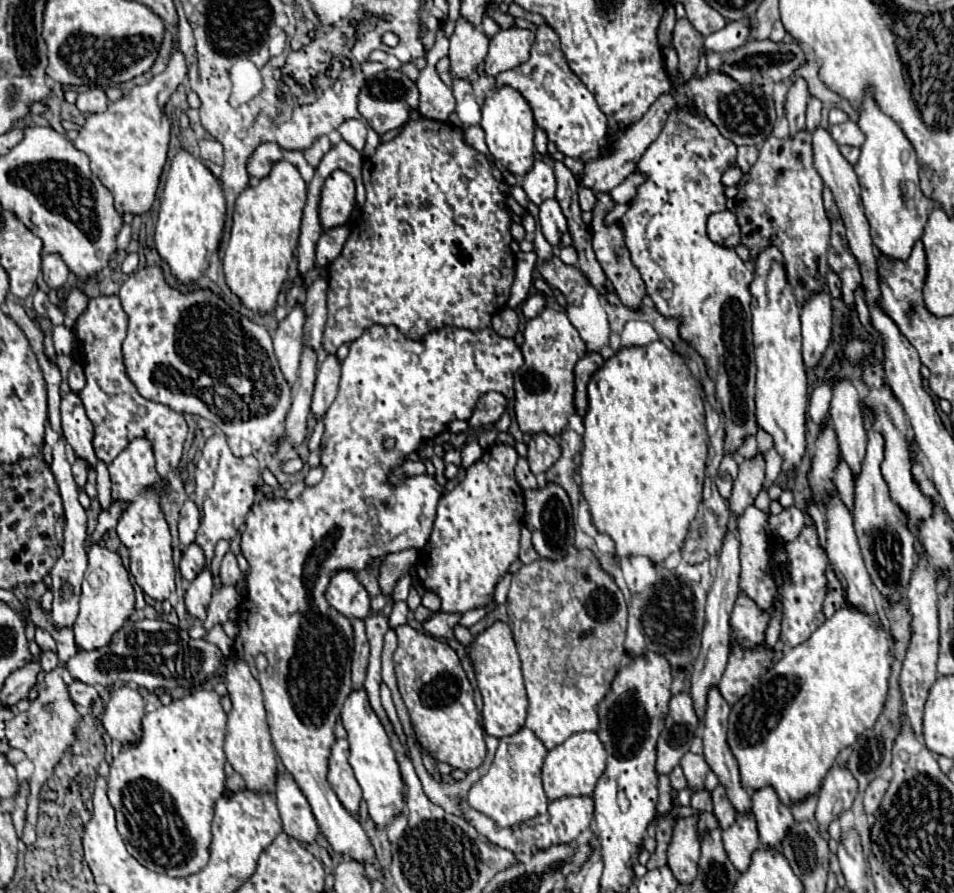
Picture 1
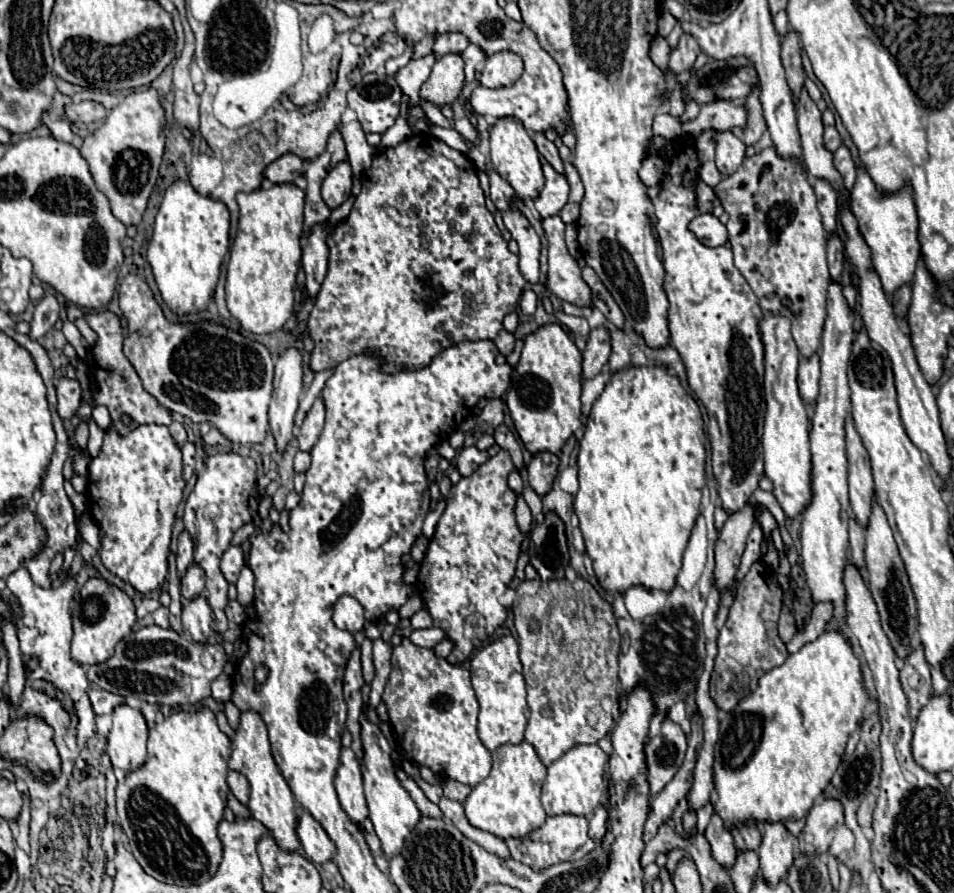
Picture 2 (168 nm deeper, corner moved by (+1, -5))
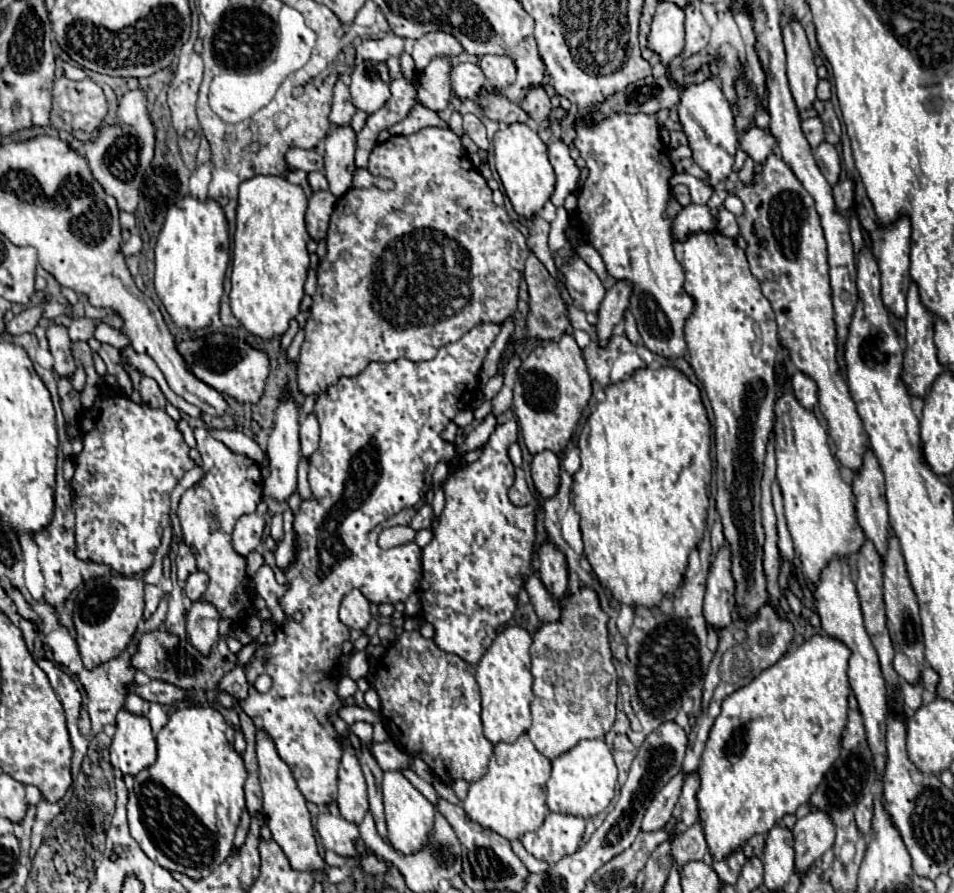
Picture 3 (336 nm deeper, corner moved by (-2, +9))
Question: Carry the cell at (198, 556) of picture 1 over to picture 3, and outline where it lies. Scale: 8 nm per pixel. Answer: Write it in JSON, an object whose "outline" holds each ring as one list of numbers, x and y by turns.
{"outline":[[198,570,198,572,190,574,190,578,186,580,186,584,184,584,184,592,186,592,186,596,188,596,192,602,198,602,198,600,202,598,206,586,208,586,208,576,206,576,204,572]]}

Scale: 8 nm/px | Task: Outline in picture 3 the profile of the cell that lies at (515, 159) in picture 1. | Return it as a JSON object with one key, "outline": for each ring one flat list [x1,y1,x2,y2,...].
{"outline":[[520,122,508,126,502,132,496,132,492,144,494,144,496,170,500,174,502,186,506,190,506,196,512,202,514,212,522,218,532,220,544,208,544,204,550,200,554,184,556,184,554,170,548,162,546,144,538,138,534,128,530,128,528,124,520,124]]}

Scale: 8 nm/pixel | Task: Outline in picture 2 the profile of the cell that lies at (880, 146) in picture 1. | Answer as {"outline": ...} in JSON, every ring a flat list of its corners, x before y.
{"outline":[[857,168,857,180,851,190,851,208,859,220,861,234,871,248,873,268,883,282,883,290,891,296,899,286,909,284,913,280,915,264,919,258,917,252,917,212,913,208,913,192,905,188,905,192,893,192,893,196,881,196,877,188,873,188,873,180,869,180,869,172,865,168]]}

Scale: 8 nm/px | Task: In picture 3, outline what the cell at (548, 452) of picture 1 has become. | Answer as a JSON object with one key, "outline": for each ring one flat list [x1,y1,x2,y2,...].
{"outline":[[544,450,534,456,532,460,532,480,538,490,538,494,548,500,552,494,556,494,560,484,560,460,556,454]]}

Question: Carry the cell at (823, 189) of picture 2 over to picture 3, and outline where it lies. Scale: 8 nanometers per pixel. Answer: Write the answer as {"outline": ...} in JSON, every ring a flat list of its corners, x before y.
{"outline":[[822,142,814,150,814,158,816,158,816,164,822,170,824,178,830,184,836,184,838,178,840,178,840,156,838,156,836,148,832,144,828,144,828,142]]}

